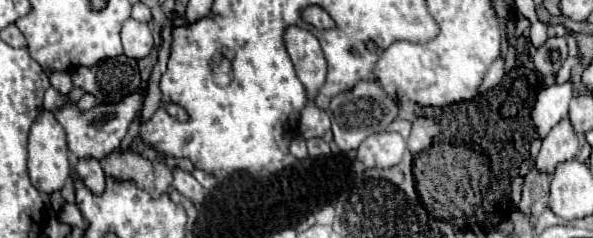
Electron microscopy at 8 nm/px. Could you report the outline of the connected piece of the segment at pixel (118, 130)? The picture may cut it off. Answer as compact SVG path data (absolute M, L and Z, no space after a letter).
M136 91L136 93L128 95L124 101L114 103L114 105L96 105L94 109L90 109L86 113L82 113L76 105L64 105L62 109L54 111L54 115L66 131L70 153L78 159L94 157L100 161L100 157L104 157L104 153L112 153L120 145L122 137L128 131L128 125L140 113L142 101L144 101L144 97L140 95L140 91Z

